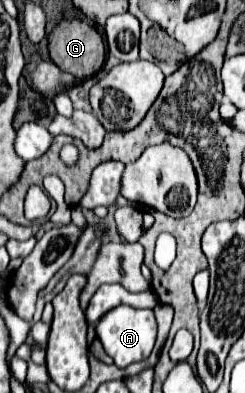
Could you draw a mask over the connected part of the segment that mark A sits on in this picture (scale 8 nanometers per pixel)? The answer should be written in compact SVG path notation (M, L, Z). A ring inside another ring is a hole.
M117 305L115 309L107 311L99 323L95 325L97 337L101 339L105 353L109 357L113 357L117 367L127 367L135 361L147 359L153 351L155 345L155 337L157 337L157 321L151 309L135 309L129 305Z

